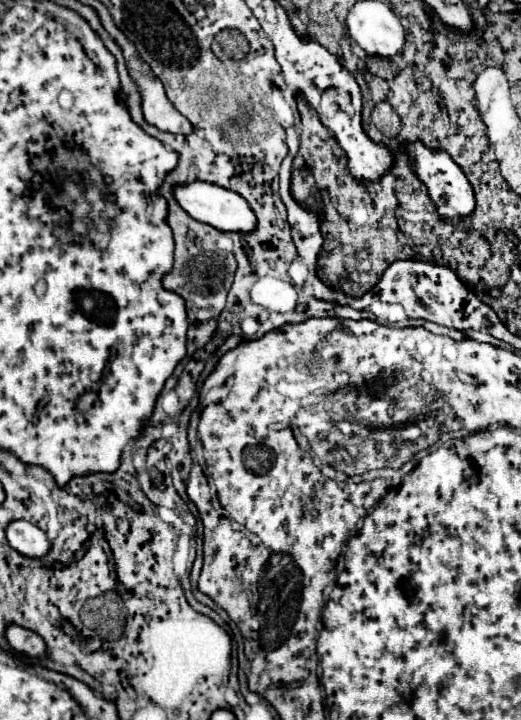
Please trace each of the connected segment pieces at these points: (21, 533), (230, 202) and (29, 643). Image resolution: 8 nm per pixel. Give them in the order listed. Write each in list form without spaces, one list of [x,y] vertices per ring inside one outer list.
[[[12,521],[6,527],[6,537],[12,549],[30,559],[44,557],[50,551],[48,535],[28,521]]]
[[[194,181],[182,187],[176,187],[176,199],[180,203],[180,207],[194,217],[196,221],[208,223],[218,231],[232,231],[232,233],[252,233],[256,229],[256,217],[254,211],[250,209],[250,205],[246,203],[246,199],[242,199],[238,193],[228,191],[224,187],[212,185],[212,183],[204,183],[204,181]]]
[[[10,625],[6,629],[6,637],[12,649],[16,649],[18,653],[24,653],[28,657],[46,657],[46,643],[34,631],[28,631],[18,625]]]

